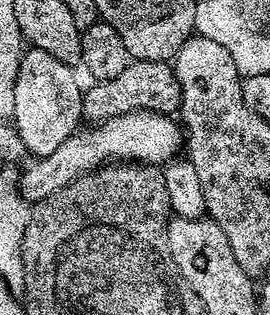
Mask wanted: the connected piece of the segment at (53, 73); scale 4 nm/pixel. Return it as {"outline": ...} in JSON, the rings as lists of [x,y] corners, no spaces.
{"outline":[[[30,47],[24,53],[19,66],[19,131],[30,153],[46,156],[55,150],[68,136],[78,131],[82,123],[82,85],[77,85],[77,76],[72,67],[59,58],[51,58],[43,50]]]}

